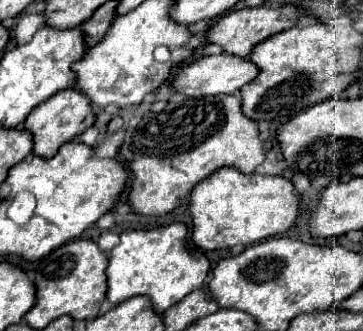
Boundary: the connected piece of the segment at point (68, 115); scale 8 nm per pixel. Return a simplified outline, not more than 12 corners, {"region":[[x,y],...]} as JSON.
{"region":[[63,89],[21,127],[33,155],[53,157],[93,125],[89,99]]}

